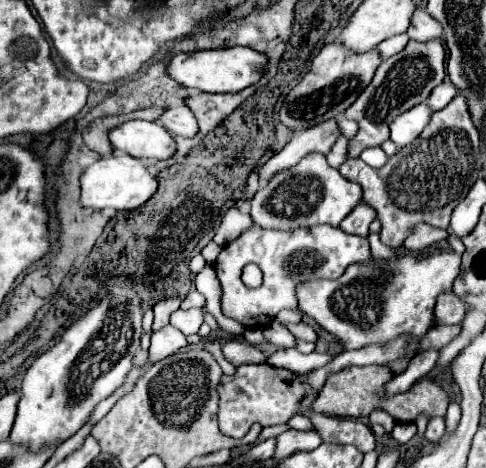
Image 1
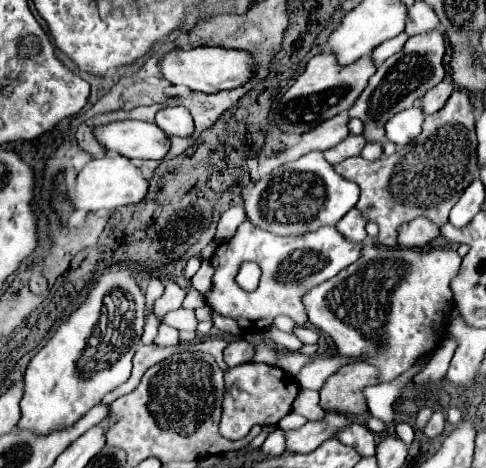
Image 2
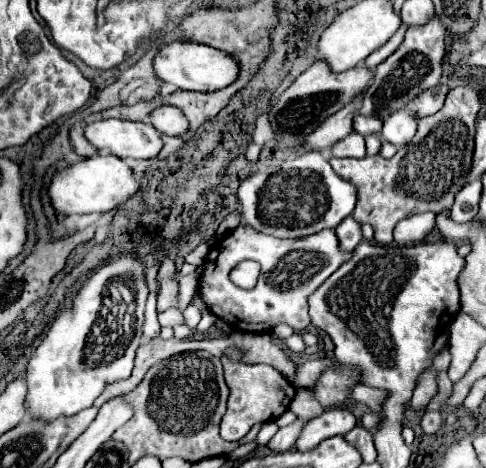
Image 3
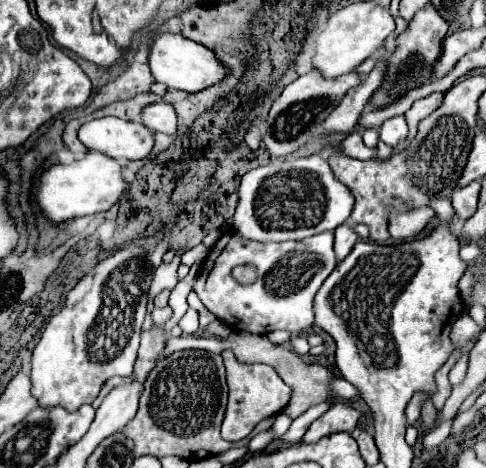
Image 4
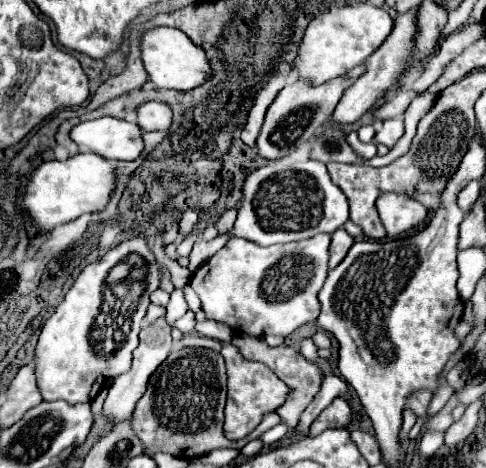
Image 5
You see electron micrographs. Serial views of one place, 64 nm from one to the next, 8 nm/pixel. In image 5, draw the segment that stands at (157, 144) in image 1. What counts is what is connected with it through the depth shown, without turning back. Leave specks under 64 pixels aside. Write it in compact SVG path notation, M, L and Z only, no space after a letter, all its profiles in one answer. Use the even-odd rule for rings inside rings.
M98 118L80 122L72 130L72 140L86 152L100 154L110 160L136 160L144 150L144 138L138 124L118 118Z

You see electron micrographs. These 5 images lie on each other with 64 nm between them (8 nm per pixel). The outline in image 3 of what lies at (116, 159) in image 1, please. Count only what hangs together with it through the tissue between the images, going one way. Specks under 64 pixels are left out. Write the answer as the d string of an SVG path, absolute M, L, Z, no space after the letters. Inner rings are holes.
M98 150L98 156L86 158L80 164L58 170L50 184L50 200L58 214L90 214L90 212L108 212L132 198L140 190L132 168L110 150Z

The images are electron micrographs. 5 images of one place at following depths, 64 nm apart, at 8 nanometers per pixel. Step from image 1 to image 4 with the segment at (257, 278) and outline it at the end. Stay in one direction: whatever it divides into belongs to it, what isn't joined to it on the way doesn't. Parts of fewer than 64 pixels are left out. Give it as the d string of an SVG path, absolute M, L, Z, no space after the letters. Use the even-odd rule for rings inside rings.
M252 266L234 268L232 276L234 276L240 284L252 284L252 280L256 280L256 268L252 268Z

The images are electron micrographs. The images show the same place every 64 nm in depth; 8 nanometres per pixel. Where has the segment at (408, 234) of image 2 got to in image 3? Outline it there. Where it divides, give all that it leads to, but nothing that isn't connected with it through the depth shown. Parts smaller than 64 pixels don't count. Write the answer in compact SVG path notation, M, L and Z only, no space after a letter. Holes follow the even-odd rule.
M432 212L414 214L414 216L410 216L406 220L400 220L396 224L396 228L394 228L394 240L400 246L424 242L424 238L432 232L434 226L436 226L436 216Z

